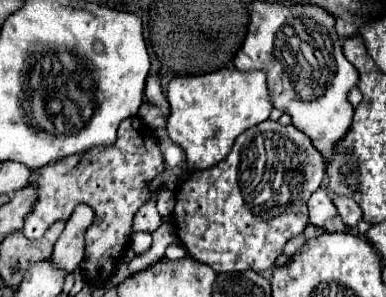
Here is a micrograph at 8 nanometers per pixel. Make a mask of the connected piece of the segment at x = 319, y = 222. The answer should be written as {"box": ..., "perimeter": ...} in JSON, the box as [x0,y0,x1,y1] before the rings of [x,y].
{"box":[307,188,337,226],"perimeter":[[[319,188],[317,192],[313,192],[307,206],[309,206],[309,222],[313,226],[323,226],[329,218],[337,216],[337,208],[325,188]]]}

